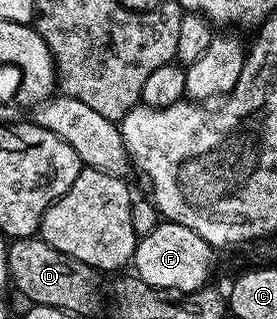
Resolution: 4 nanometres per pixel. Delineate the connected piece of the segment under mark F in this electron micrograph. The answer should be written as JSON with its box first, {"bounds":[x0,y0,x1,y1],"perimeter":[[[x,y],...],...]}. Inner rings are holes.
{"bounds":[133,221,216,291],"perimeter":[[[160,221],[153,233],[142,236],[136,242],[133,271],[141,281],[157,285],[161,289],[196,291],[212,282],[211,270],[215,267],[215,255],[216,248],[209,246],[205,237],[193,233],[193,229]]]}

